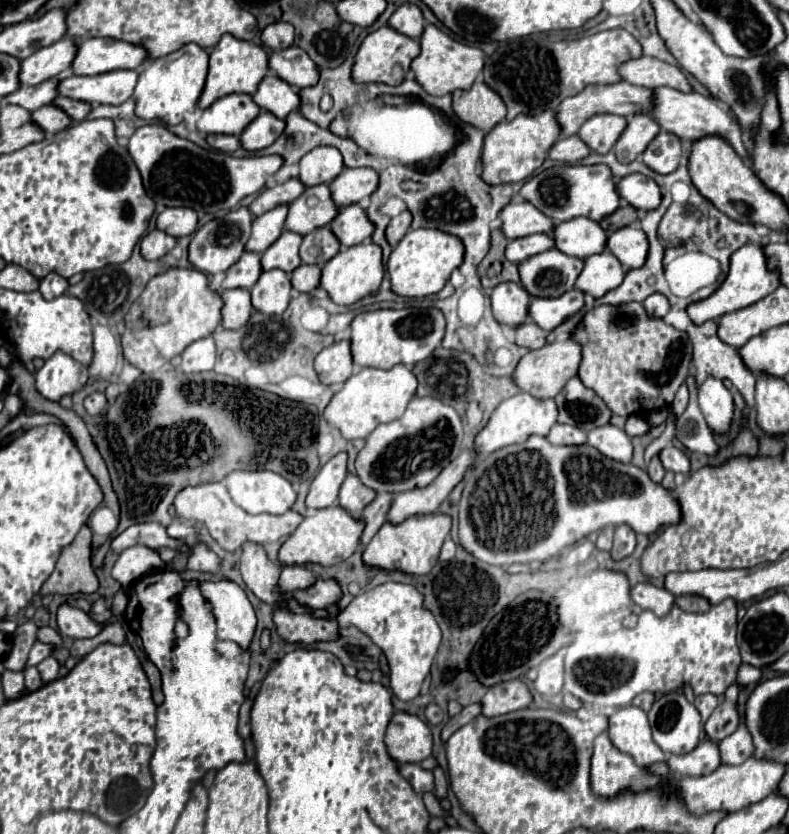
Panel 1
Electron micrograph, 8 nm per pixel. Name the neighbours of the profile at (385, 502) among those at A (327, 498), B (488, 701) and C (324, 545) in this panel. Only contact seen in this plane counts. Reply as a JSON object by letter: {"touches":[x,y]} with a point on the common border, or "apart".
{"A":"apart","B":"apart","C":{"touches":[363,529]}}

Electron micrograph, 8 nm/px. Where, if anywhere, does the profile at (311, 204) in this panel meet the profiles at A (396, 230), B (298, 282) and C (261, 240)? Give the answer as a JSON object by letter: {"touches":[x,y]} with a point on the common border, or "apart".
{"A":"apart","B":"apart","C":{"touches":[286,216]}}

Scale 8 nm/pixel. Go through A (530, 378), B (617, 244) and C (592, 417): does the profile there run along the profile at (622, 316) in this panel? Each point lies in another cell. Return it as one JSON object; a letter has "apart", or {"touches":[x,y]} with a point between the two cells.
{"A":{"touches":[581,350]},"B":"apart","C":{"touches":[596,394]}}

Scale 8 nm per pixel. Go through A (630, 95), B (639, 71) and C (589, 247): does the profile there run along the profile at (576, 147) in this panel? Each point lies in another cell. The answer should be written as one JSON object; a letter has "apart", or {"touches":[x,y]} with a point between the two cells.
{"A":{"touches":[569,136]},"B":"apart","C":"apart"}

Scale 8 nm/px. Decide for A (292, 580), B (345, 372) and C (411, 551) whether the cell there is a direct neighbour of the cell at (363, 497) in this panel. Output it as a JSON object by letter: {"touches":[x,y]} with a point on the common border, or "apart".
{"A":"apart","B":"apart","C":"apart"}

